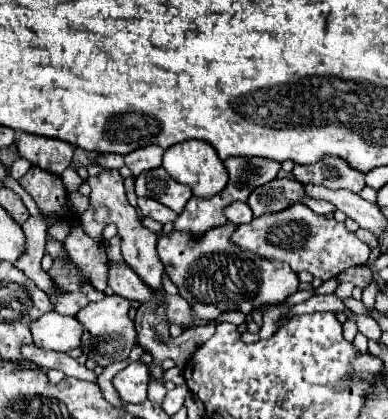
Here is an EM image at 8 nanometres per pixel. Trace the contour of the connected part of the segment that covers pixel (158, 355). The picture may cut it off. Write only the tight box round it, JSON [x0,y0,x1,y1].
[136,302,216,378]

